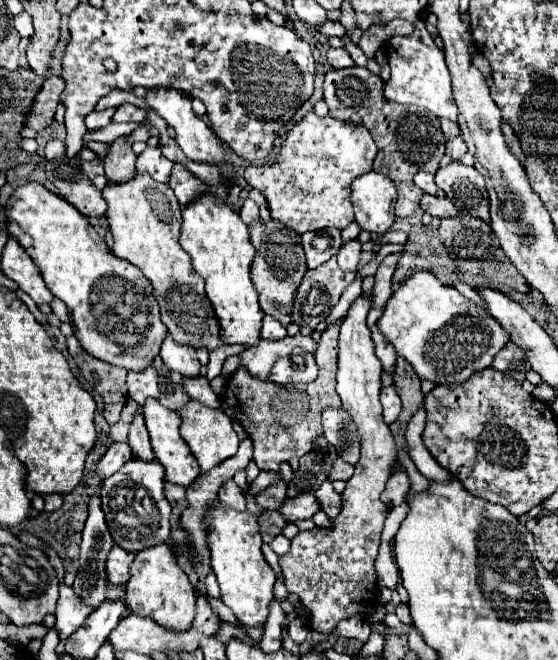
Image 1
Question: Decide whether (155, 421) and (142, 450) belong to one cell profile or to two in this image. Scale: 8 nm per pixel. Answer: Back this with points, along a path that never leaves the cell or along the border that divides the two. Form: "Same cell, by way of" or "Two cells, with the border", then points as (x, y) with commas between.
Two cells, with the border (141, 412), (144, 416), (145, 424), (150, 436), (152, 449), (154, 450), (155, 460)

